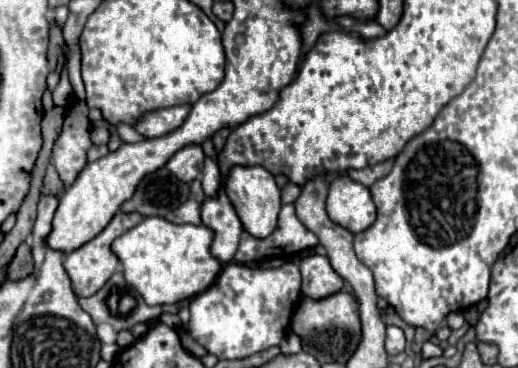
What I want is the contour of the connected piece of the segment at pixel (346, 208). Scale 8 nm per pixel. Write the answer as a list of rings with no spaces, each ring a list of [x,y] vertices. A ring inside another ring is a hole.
[[[347,175],[333,179],[327,197],[327,215],[353,235],[371,227],[377,217],[369,189]]]

